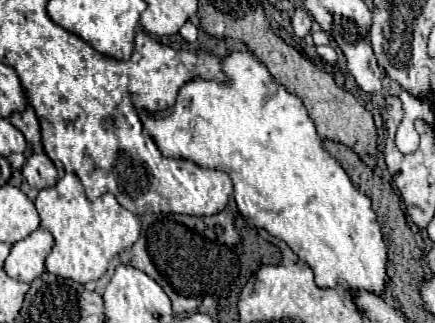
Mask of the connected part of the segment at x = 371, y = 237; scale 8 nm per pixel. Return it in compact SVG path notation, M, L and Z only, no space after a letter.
M234 52L230 54L228 58L224 58L224 72L228 74L230 78L230 84L228 86L222 86L222 84L216 84L216 82L206 82L206 80L192 80L190 84L184 84L178 92L178 100L172 108L168 110L162 110L162 112L156 112L152 116L146 116L142 114L142 122L144 122L144 128L146 132L152 136L152 140L156 142L158 150L164 154L164 156L172 156L172 158L186 158L186 160L192 160L196 162L198 166L202 168L214 168L214 170L222 170L226 174L230 174L232 178L234 190L233 198L237 204L237 208L241 215L248 218L252 218L252 222L260 228L264 228L266 232L270 232L272 236L284 240L292 252L304 260L312 272L314 272L314 280L316 280L316 286L318 288L336 288L344 298L350 300L352 304L352 298L356 292L372 292L376 296L386 296L386 284L388 284L388 270L386 270L386 264L388 264L388 248L386 248L386 242L384 242L384 234L380 230L380 224L376 222L376 212L372 210L372 202L368 196L360 194L354 184L350 182L348 174L344 172L344 168L324 150L322 146L322 138L316 134L316 128L314 128L314 122L308 118L308 112L304 108L304 104L290 92L286 92L286 88L282 88L272 76L270 72L266 70L266 66L262 62L258 62L250 52Z

